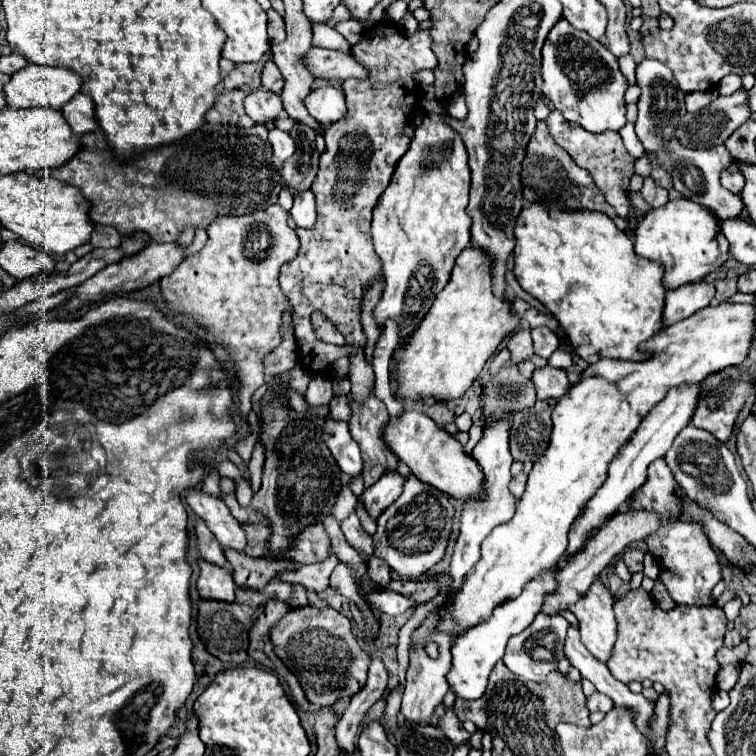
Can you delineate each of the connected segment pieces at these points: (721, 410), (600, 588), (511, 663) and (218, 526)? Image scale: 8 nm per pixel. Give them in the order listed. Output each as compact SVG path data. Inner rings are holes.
M725 368L725 370L717 372L717 374L713 374L713 376L707 378L707 380L717 380L717 384L711 384L711 382L709 382L709 384L703 388L703 392L701 392L701 402L699 402L699 406L697 406L697 412L695 412L693 420L691 420L691 424L697 426L697 428L703 428L703 430L707 430L707 432L711 432L711 434L713 434L717 440L721 440L721 442L727 442L727 438L729 438L731 432L733 432L733 424L735 424L735 420L737 420L737 416L739 416L739 410L743 408L745 400L751 396L753 382L751 382L751 378L749 378L749 374L741 372L739 368Z
M597 578L591 588L581 596L569 610L579 620L581 642L585 648L597 656L597 660L607 662L609 652L617 638L617 622L613 616L613 602L615 598Z
M545 612L537 614L535 622L525 628L521 634L513 636L509 642L507 642L507 650L505 650L505 656L503 656L503 662L505 666L517 674L517 676L523 676L525 680L543 680L549 672L557 670L557 662L565 656L563 654L563 642L565 642L565 632L567 632L567 626L569 622L563 618L563 616L549 616Z
M191 490L185 496L185 500L191 506L191 510L205 520L207 528L213 532L213 536L223 548L233 548L239 552L245 548L245 532L241 530L241 524L231 516L229 508L221 498L201 490Z

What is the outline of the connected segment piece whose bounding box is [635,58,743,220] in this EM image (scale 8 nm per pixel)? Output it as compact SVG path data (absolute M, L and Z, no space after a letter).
M645 58L637 66L637 84L643 92L641 92L641 100L637 104L639 118L635 122L635 132L645 146L645 152L651 152L661 160L661 166L673 176L673 188L683 198L689 198L701 206L707 206L709 210L713 210L713 214L719 220L739 218L741 210L743 210L741 196L731 194L729 190L721 188L721 184L719 184L721 170L733 162L733 158L729 158L727 148L722 144L717 145L716 148L707 148L707 150L689 150L689 148L683 148L677 140L673 140L675 126L679 124L679 118L687 110L685 110L685 100L683 100L685 92L681 92L673 84L673 74L669 72L669 68L657 60Z

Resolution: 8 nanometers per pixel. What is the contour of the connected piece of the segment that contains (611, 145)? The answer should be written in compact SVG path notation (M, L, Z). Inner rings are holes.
M553 110L547 118L545 118L545 124L547 124L547 130L549 134L553 136L553 140L565 148L569 152L569 156L579 164L583 166L585 170L591 172L591 176L595 178L595 182L599 184L601 192L605 194L605 200L617 210L619 216L627 216L629 212L629 200L627 200L627 194L629 194L629 180L633 176L633 164L635 160L627 154L625 146L623 146L623 140L619 136L619 132L603 132L601 136L593 136L591 132L585 132L581 126L577 124L569 124L561 112Z

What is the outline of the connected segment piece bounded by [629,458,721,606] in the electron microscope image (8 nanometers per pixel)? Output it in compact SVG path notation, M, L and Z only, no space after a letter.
M655 460L649 466L649 476L647 482L629 498L629 510L647 510L655 512L661 520L661 528L651 532L645 538L647 552L653 554L661 582L665 584L669 596L677 604L687 604L687 606L713 606L713 588L721 580L721 566L717 552L709 544L707 534L703 532L701 522L693 520L683 520L683 502L677 496L677 482L673 478L671 468L665 464L665 460Z

